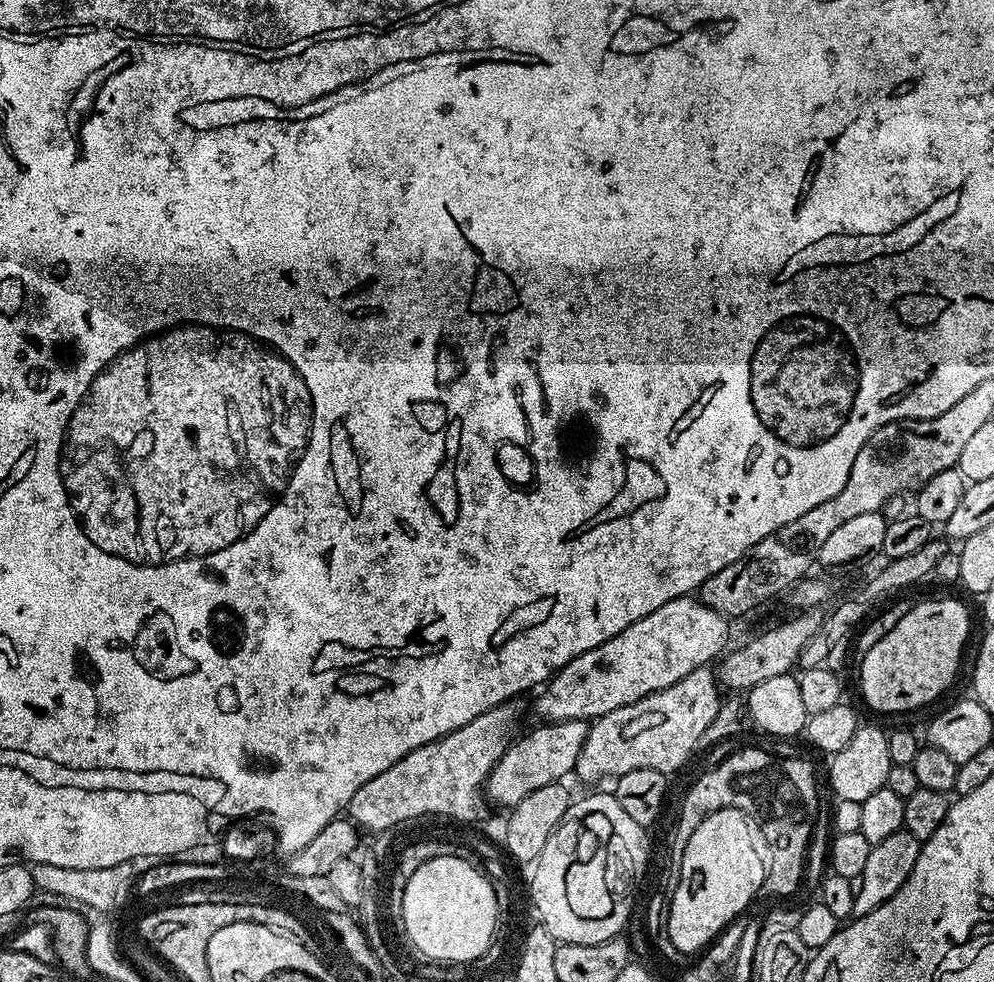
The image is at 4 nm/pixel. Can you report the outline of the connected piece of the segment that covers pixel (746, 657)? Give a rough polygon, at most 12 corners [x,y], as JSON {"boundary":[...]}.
{"boundary":[[819,607],[738,645],[719,683],[744,694],[789,675],[818,634]]}

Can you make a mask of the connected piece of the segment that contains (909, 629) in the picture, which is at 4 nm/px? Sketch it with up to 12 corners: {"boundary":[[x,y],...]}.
{"boundary":[[960,600],[913,603],[863,653],[860,692],[908,712],[952,684]]}

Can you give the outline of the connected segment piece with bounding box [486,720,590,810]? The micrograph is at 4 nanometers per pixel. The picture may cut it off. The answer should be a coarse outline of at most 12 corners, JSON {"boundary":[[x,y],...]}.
{"boundary":[[586,720],[540,722],[488,775],[504,810],[575,773]]}

